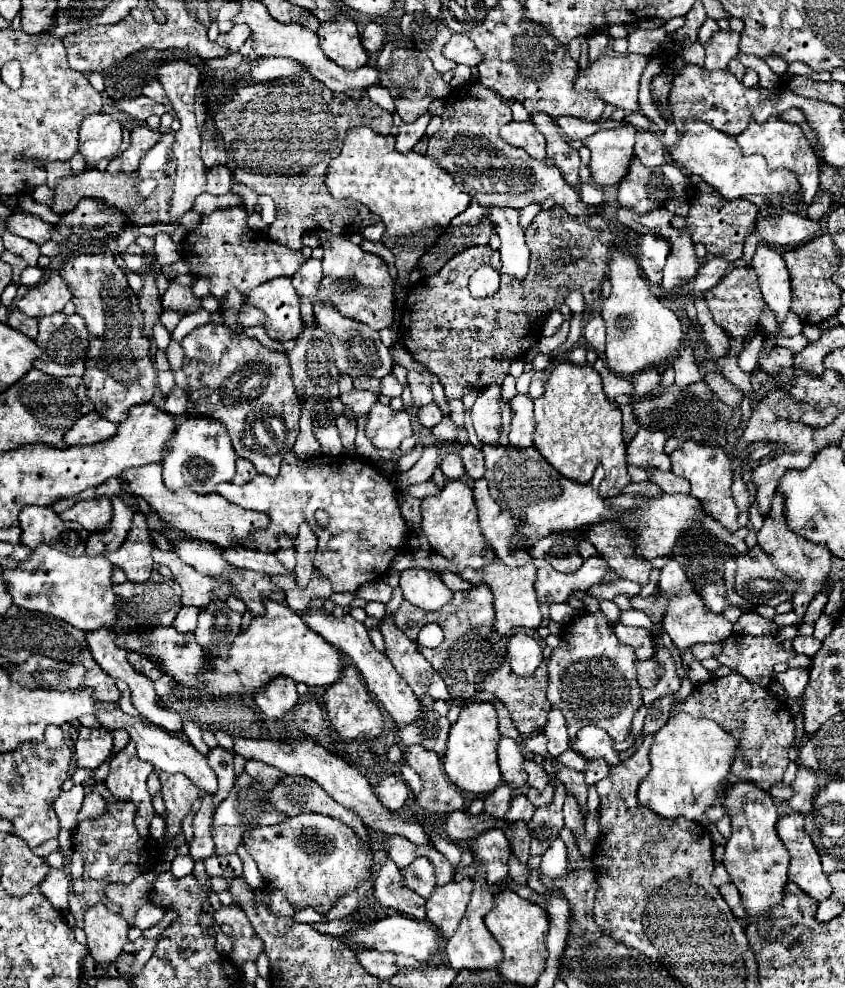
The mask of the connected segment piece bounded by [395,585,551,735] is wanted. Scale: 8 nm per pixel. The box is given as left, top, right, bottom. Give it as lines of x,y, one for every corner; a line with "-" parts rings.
477,585
469,591
457,591
453,599
439,611
425,611
411,605
409,601
403,601
401,607
395,611
395,623
397,627
405,629
405,633
413,641
417,641
419,629
423,625
437,623
445,633
443,645
435,649
427,649
427,647
417,647
417,649
433,665
433,669
441,675
441,679
445,679
447,691
453,697
461,697
461,699
469,699
479,691
493,693
509,709
517,731
529,735
533,729
545,727
547,713
551,709
545,697
547,679
549,679
547,661
551,656
551,649
543,651
545,661
537,667
537,671
531,677
519,677
511,673
509,661
503,657
503,635
497,635
493,631
491,627
493,615
483,613
483,595
491,595
491,591
485,585

